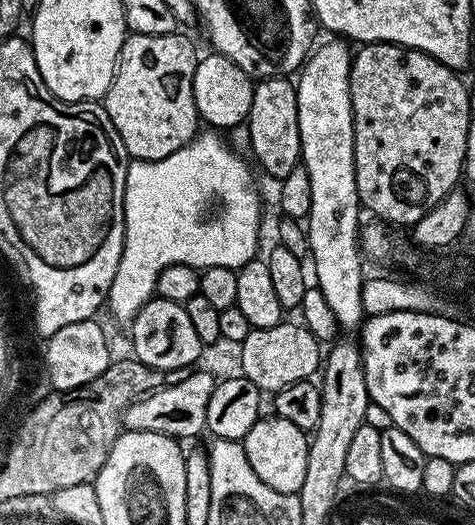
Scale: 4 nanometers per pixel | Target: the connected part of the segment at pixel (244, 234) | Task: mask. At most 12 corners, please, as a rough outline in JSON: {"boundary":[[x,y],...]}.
{"boundary":[[194,135],[125,179],[107,308],[132,322],[159,274],[258,255],[245,160]]}

